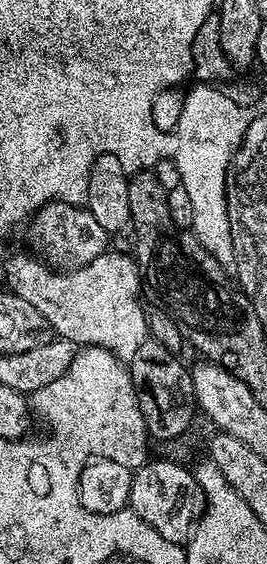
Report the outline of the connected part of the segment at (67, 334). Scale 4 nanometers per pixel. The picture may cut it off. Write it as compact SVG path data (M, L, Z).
M106 253L82 268L85 270L83 289L77 295L53 303L53 311L41 311L45 322L60 338L74 345L105 347L122 361L133 360L135 349L150 334L145 307L141 304L143 279L136 262L130 256L128 259L125 255Z

